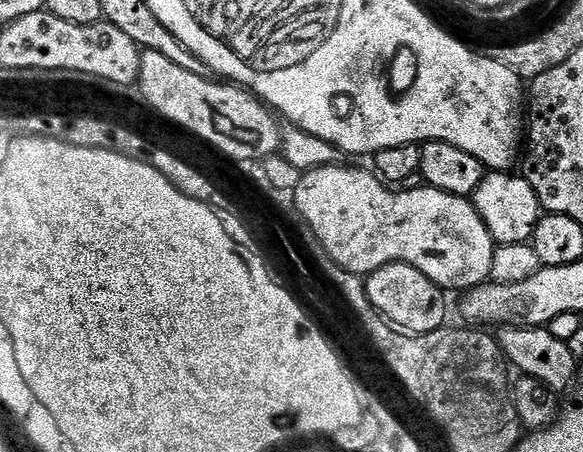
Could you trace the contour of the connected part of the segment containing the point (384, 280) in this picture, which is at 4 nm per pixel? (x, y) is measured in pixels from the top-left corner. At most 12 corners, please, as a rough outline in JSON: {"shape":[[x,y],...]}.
{"shape":[[405,262],[367,275],[370,304],[409,334],[448,318],[446,292]]}

